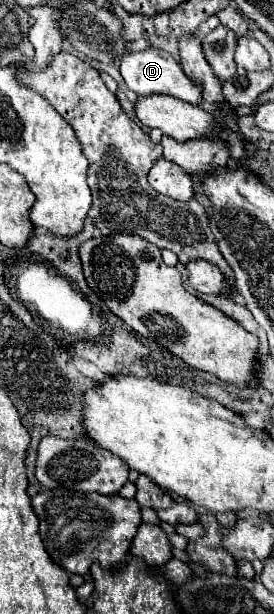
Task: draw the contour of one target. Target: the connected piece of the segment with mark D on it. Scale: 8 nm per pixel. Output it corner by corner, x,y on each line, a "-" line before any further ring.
162,49
126,53
126,57
122,57
122,61
120,61
120,75
124,77
128,89
132,89
140,97
152,95
152,93
162,93
162,95
172,95
176,99
188,101
192,105
200,105
202,103
202,87
200,87
200,83
196,83
190,77
186,77
186,73
182,71
180,63
176,63
172,59
172,55
162,51

